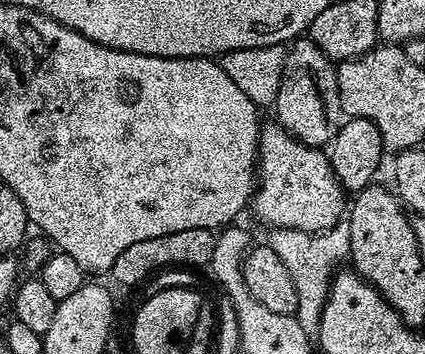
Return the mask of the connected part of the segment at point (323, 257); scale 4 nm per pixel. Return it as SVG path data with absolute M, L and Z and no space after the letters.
M343 218L330 228L319 232L305 232L295 228L270 228L268 243L272 250L276 250L280 262L288 270L296 285L297 317L300 326L308 337L317 337L320 318L324 314L326 299L330 293L330 284L333 282L340 265L338 260L345 261L350 254L350 222Z

